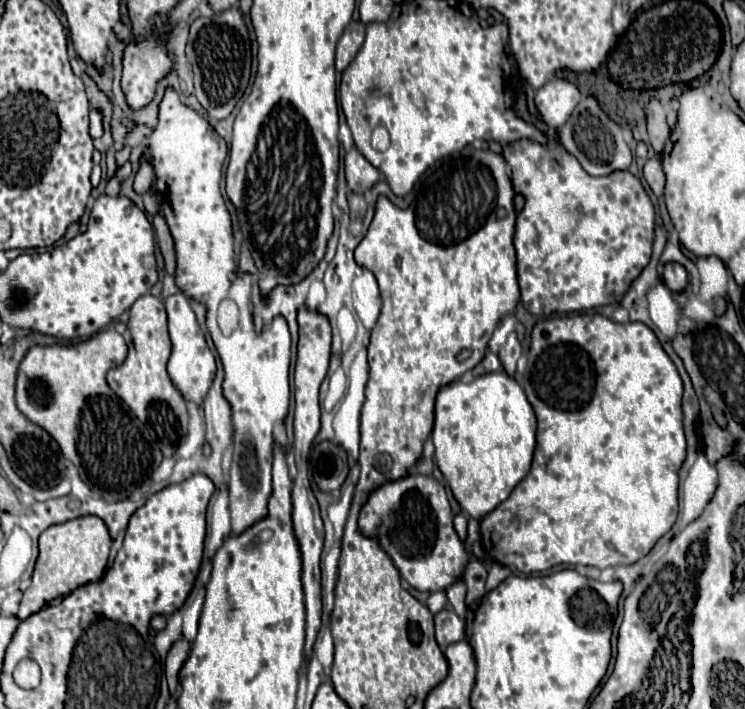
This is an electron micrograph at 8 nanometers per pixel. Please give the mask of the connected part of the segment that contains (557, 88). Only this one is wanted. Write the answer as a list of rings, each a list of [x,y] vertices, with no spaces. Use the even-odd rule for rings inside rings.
[[[552,80],[544,84],[536,92],[536,110],[550,128],[560,128],[568,116],[572,114],[572,108],[580,102],[580,92],[574,84],[566,80]]]

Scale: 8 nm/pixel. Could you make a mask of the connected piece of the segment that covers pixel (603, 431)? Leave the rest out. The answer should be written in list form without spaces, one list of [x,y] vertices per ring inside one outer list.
[[[574,314],[566,318],[550,318],[542,320],[532,330],[532,344],[528,352],[528,366],[524,372],[522,384],[534,412],[538,418],[536,430],[536,452],[532,460],[530,474],[512,490],[508,500],[496,506],[490,514],[480,520],[480,536],[486,554],[508,568],[516,568],[524,574],[532,572],[546,572],[554,564],[582,564],[594,568],[608,568],[620,564],[632,564],[646,556],[656,540],[666,534],[678,516],[678,470],[686,458],[686,440],[682,428],[682,380],[674,362],[664,352],[662,344],[658,342],[656,334],[640,324],[640,322],[626,322],[618,324],[600,314]]]

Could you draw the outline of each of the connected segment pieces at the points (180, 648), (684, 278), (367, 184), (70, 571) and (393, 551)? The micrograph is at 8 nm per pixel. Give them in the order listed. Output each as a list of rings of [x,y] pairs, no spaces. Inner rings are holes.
[[[186,638],[176,640],[176,644],[170,648],[168,658],[166,658],[166,680],[168,680],[168,676],[178,676],[180,674],[188,656],[190,656],[190,642]]]
[[[668,262],[668,264],[664,264],[662,276],[664,276],[664,284],[668,284],[668,288],[670,288],[672,292],[684,290],[684,288],[688,286],[688,272],[686,272],[684,266],[678,264],[678,262]]]
[[[352,148],[346,154],[344,166],[346,166],[346,182],[350,190],[356,194],[364,194],[368,188],[372,188],[378,182],[380,172],[356,148]]]
[[[84,516],[84,518],[68,520],[64,524],[46,528],[40,534],[40,556],[36,560],[32,586],[24,592],[24,598],[20,602],[18,618],[26,620],[28,616],[40,612],[54,598],[68,596],[78,586],[102,580],[110,546],[112,546],[112,540],[110,540],[108,528],[98,516]]]
[[[410,474],[402,480],[394,480],[394,482],[380,486],[376,492],[372,492],[368,502],[364,504],[358,526],[360,526],[362,534],[372,536],[372,538],[376,536],[380,540],[382,548],[388,552],[388,556],[400,570],[400,576],[420,592],[446,590],[448,586],[456,584],[462,578],[462,574],[468,566],[468,552],[454,530],[450,502],[446,498],[444,486],[440,486],[438,480],[434,480],[432,476]]]

